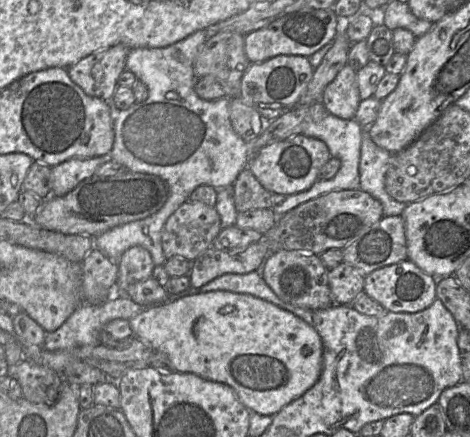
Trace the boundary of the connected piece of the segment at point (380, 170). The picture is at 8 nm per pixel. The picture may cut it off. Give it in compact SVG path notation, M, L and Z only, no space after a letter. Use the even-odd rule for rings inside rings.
M362 129L360 189L381 202L384 216L401 215L407 206L406 203L393 199L385 189L385 175L390 158L390 152L378 147L372 141L368 129Z

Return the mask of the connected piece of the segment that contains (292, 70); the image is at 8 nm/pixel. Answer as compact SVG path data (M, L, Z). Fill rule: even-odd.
M278 55L261 63L252 63L243 74L238 97L253 107L266 122L272 121L301 103L301 96L314 70L305 56Z

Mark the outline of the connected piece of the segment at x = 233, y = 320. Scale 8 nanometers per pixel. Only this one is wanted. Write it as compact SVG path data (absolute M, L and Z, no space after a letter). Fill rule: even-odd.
M224 290L190 294L165 301L165 303L146 307L143 311L130 318L129 324L136 338L146 342L154 351L162 351L168 355L171 370L180 373L195 374L203 379L222 383L230 387L250 412L255 412L260 415L274 416L288 403L303 395L317 382L323 368L323 344L315 328L293 313L250 294L234 293Z

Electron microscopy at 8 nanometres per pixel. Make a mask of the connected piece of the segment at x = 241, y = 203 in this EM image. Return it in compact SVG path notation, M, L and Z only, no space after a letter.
M246 167L232 184L234 206L237 212L271 208L271 195Z

